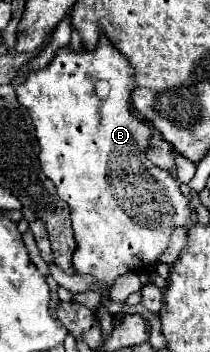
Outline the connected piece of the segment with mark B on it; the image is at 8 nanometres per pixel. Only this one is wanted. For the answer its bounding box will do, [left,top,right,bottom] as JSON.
[17,37,193,285]

